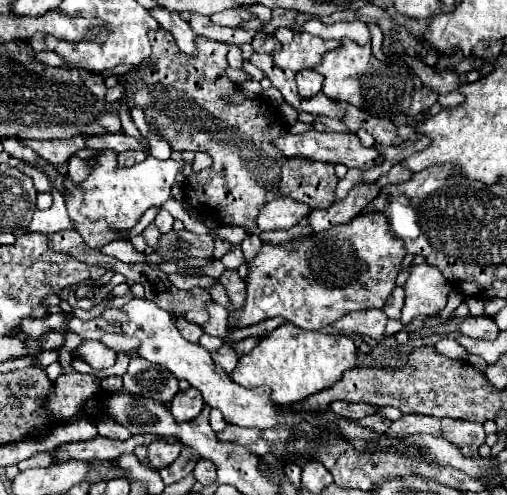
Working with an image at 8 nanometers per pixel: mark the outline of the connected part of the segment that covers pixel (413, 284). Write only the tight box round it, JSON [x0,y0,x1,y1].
[402,263,450,323]

